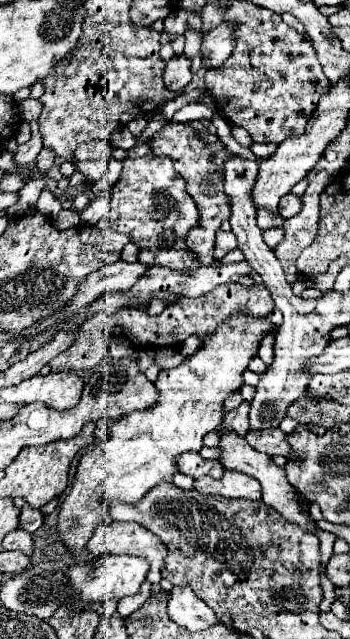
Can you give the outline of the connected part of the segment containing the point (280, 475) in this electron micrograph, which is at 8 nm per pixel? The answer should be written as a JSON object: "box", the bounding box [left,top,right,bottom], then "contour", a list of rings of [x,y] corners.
{"box":[217,427,315,533],"contour":[[[223,427],[217,429],[219,433],[219,461],[225,465],[225,469],[233,469],[233,471],[241,471],[241,473],[247,473],[251,477],[255,477],[259,483],[261,483],[261,489],[263,489],[263,503],[267,503],[269,507],[273,507],[275,511],[279,511],[287,521],[299,525],[301,529],[309,531],[309,533],[315,533],[315,523],[303,515],[301,511],[301,505],[299,505],[299,499],[297,499],[297,493],[295,489],[287,483],[287,477],[285,477],[285,471],[279,469],[269,455],[265,453],[259,453],[255,451],[251,445],[247,445],[247,439],[243,435],[235,435],[235,431],[227,431]]]}

